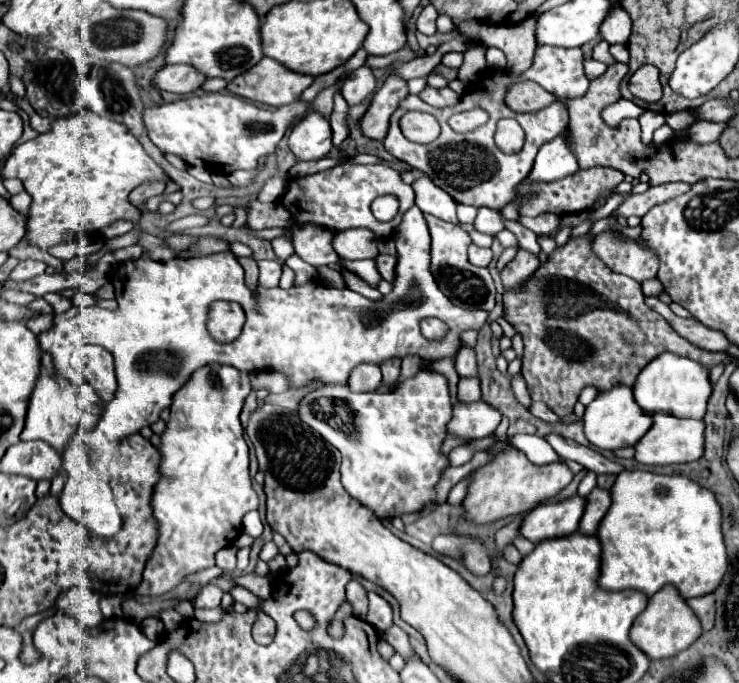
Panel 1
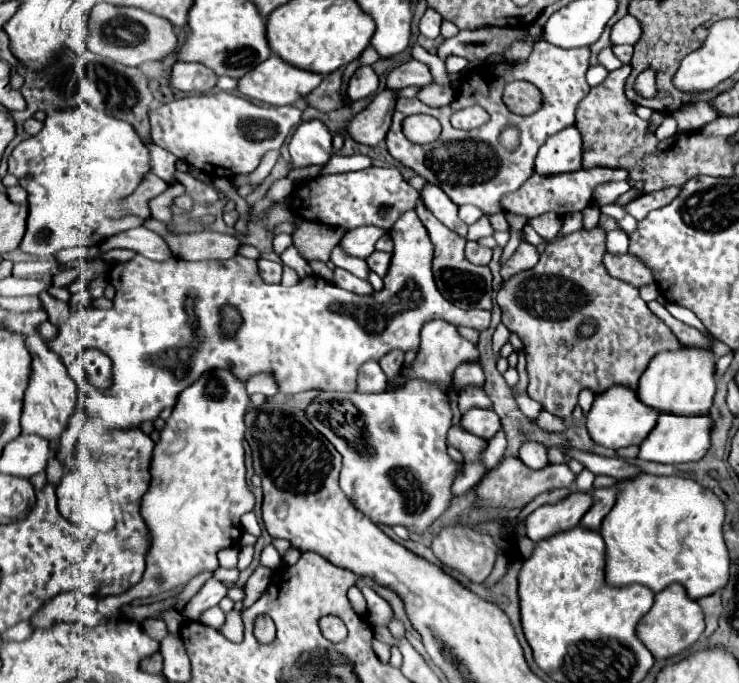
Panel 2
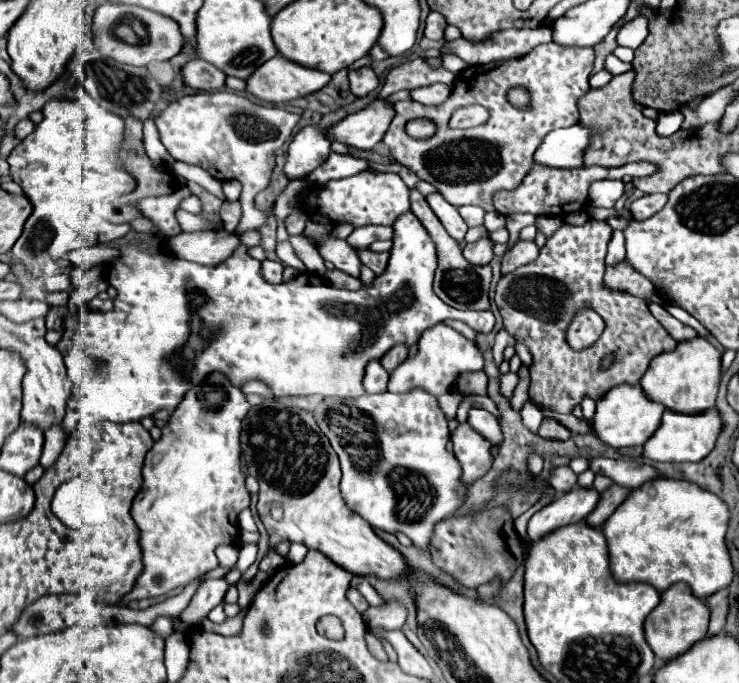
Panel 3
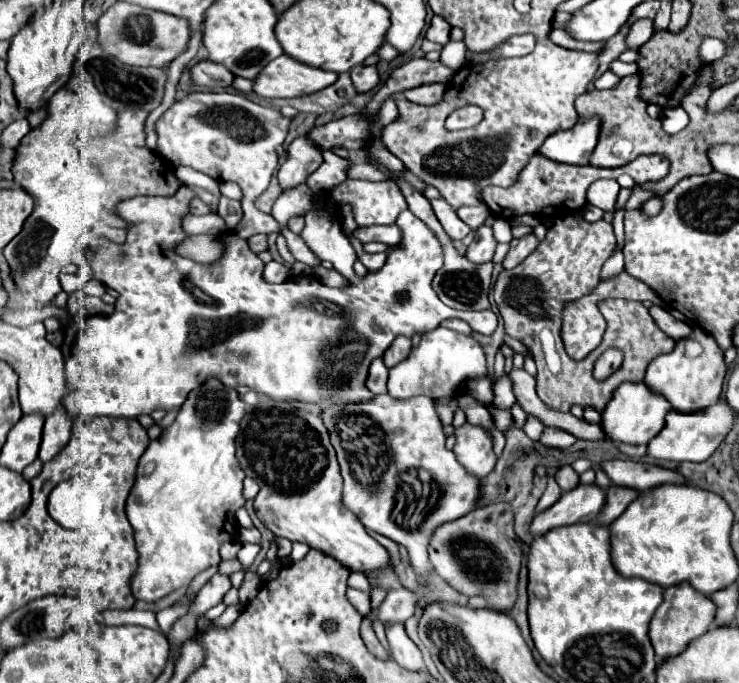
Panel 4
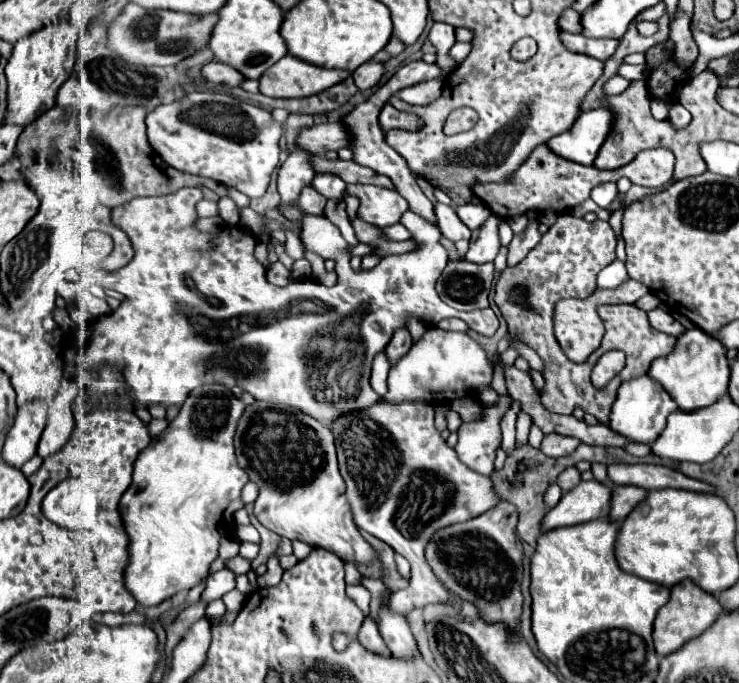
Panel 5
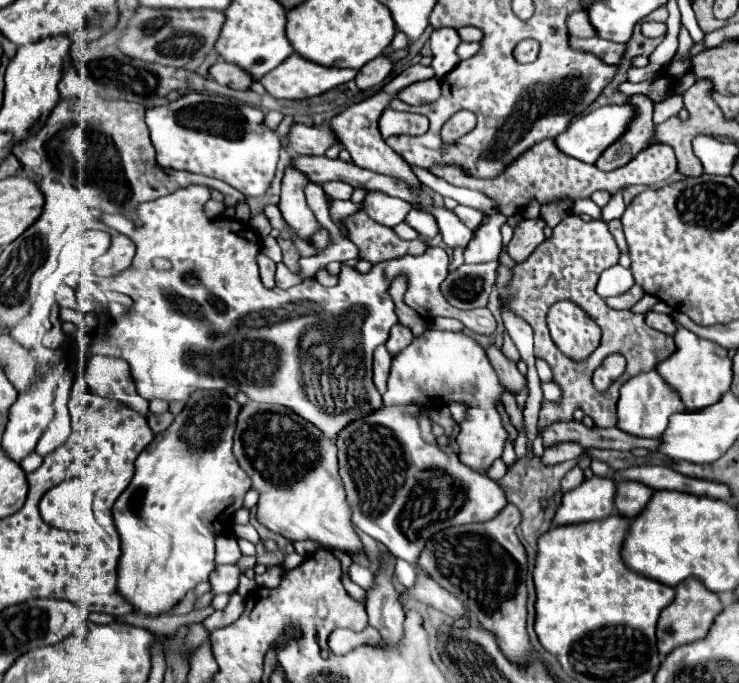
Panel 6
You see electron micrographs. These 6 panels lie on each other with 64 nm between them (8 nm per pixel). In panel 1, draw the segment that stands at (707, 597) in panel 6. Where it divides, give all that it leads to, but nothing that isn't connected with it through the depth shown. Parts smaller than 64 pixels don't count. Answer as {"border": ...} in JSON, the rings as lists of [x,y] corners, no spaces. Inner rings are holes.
{"border":[[[666,586],[664,590],[656,592],[650,598],[648,608],[636,618],[636,624],[630,630],[632,642],[640,646],[640,650],[648,652],[652,660],[676,656],[678,652],[686,650],[694,640],[698,640],[700,634],[702,634],[702,626],[698,616],[694,614],[694,610],[686,604],[686,600],[680,596],[680,592],[674,586]]]}

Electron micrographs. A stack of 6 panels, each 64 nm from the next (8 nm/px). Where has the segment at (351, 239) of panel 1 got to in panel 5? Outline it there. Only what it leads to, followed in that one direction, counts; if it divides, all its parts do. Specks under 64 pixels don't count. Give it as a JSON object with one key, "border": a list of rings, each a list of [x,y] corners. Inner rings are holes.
{"border":[[[392,224],[392,228],[384,228],[384,234],[390,240],[410,240],[410,236],[412,236],[402,224]]]}

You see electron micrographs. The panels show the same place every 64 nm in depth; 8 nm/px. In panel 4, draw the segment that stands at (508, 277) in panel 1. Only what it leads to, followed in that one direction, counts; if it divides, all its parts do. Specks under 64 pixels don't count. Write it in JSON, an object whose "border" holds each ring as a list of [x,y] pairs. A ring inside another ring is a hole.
{"border":[[[534,232],[526,234],[522,238],[514,238],[510,242],[510,252],[508,252],[506,260],[504,260],[504,268],[510,270],[510,268],[518,266],[528,254],[532,254],[536,250],[536,246],[538,246],[538,238],[534,236]]]}

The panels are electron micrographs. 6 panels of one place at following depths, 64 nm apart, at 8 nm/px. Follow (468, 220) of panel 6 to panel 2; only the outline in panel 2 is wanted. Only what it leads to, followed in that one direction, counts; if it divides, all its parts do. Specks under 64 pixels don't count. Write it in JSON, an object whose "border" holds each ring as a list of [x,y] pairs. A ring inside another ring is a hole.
{"border":[[[460,206],[460,218],[466,222],[466,224],[474,224],[484,212],[476,206]]]}

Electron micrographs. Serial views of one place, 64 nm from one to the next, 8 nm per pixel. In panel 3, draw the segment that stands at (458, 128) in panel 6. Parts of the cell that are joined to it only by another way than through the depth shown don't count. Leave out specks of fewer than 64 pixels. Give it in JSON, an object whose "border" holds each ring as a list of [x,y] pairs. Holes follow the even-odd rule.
{"border":[[[464,106],[452,114],[448,126],[450,128],[470,128],[470,126],[482,124],[486,118],[488,118],[488,110],[484,110],[482,106]]]}

